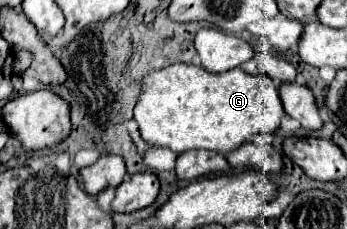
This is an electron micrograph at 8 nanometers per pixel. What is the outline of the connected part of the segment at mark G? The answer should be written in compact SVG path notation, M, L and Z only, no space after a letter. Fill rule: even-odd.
M170 64L160 70L152 70L142 78L138 104L134 108L134 120L140 126L140 134L146 142L166 146L176 154L186 150L216 150L220 154L228 154L238 148L242 142L252 140L258 132L274 132L280 128L280 120L284 116L284 108L278 96L278 86L268 78L268 74L260 72L256 76L246 74L242 68L232 68L222 74L206 72L196 64Z

